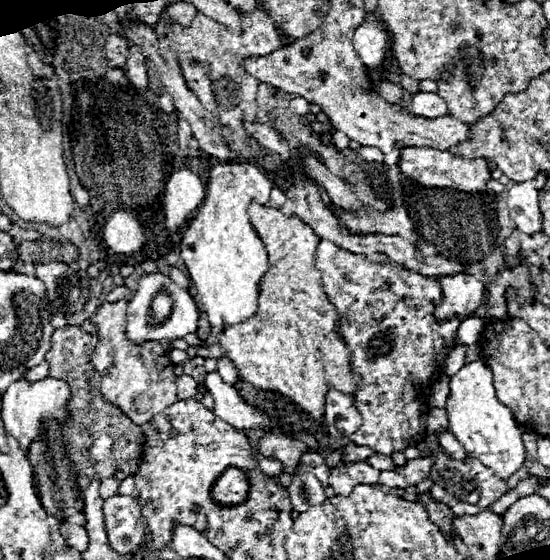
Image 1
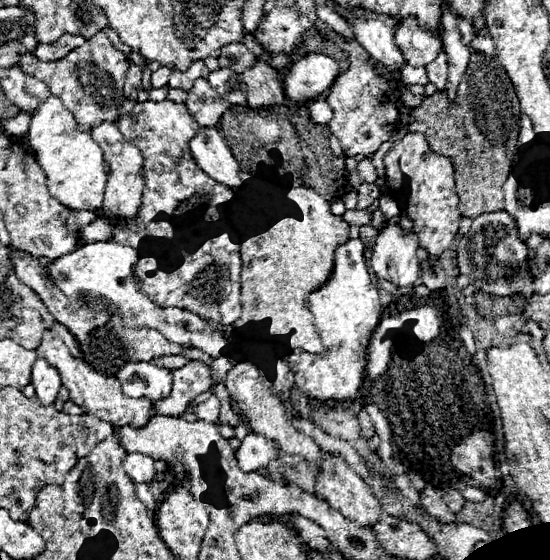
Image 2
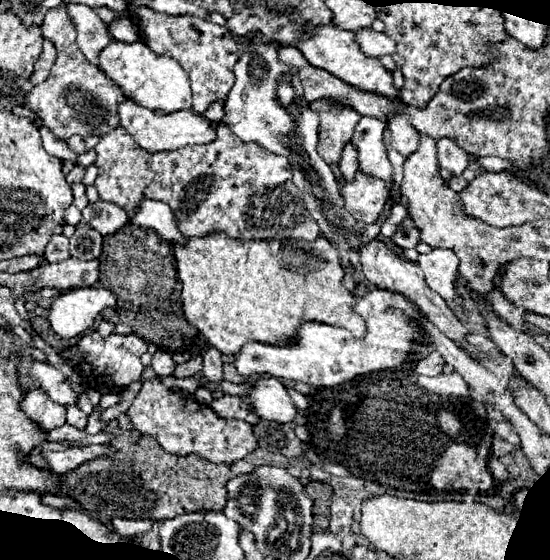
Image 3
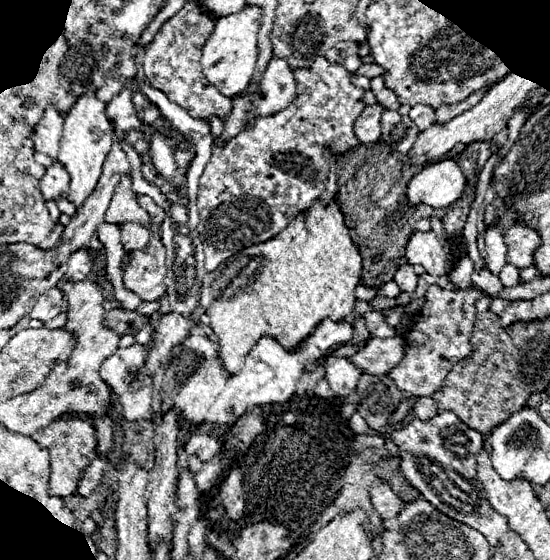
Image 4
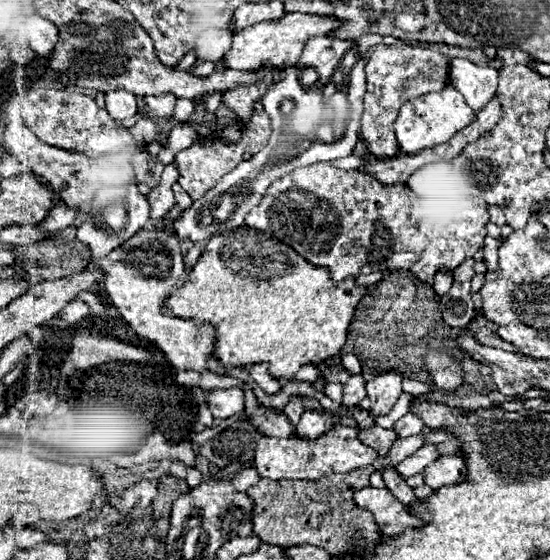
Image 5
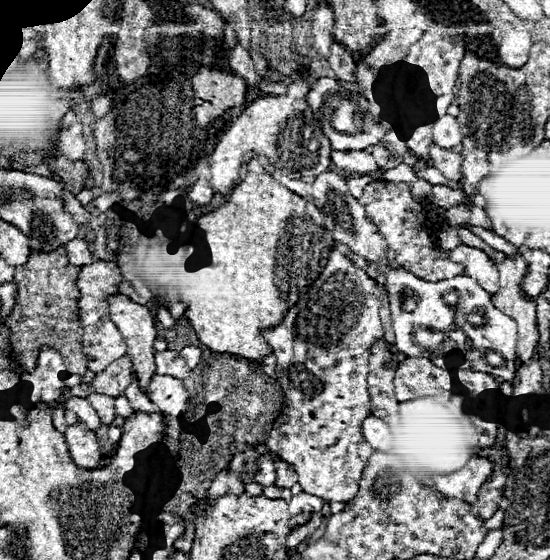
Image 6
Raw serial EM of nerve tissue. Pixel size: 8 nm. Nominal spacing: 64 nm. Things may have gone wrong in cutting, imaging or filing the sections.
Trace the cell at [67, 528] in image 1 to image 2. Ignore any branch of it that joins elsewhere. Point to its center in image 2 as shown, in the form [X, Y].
[466, 33]

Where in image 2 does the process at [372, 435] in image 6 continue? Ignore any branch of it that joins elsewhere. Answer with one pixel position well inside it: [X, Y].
[124, 191]

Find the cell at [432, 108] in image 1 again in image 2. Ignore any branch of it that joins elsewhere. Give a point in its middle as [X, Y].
[142, 469]

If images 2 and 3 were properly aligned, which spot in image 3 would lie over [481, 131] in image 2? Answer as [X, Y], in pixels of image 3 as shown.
[136, 480]

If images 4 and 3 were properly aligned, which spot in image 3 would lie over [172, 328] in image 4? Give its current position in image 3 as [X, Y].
[381, 265]

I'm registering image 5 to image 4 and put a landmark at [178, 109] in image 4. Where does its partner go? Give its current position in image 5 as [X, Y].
[361, 103]

